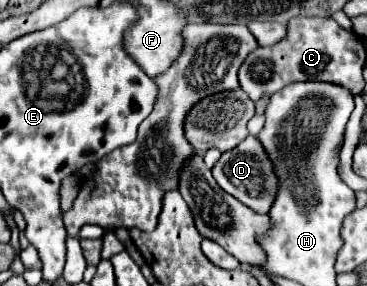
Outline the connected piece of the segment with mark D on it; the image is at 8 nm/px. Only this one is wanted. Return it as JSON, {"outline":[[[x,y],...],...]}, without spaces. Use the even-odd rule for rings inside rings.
{"outline":[[[247,137],[235,149],[223,153],[219,163],[213,167],[213,175],[223,191],[231,193],[255,213],[267,213],[271,209],[277,191],[277,177],[271,169],[271,161],[267,161],[267,155],[263,153],[263,147],[259,147],[259,141],[255,137]]]}

